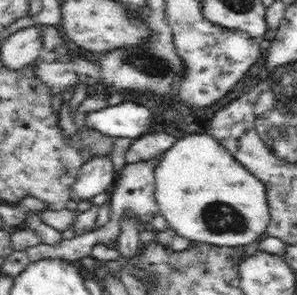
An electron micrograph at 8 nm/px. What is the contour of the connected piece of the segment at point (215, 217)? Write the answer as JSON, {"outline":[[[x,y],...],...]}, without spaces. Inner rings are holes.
{"outline":[[[186,135],[160,155],[155,202],[176,236],[212,246],[246,247],[262,239],[270,216],[266,187],[211,135]]]}

